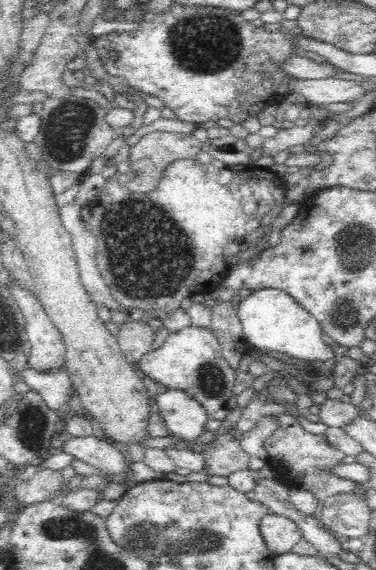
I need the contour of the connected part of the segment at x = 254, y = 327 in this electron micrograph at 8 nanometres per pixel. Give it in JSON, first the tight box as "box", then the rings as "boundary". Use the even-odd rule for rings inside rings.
{"box":[236,288,335,362],"boundary":[[[266,288],[243,298],[236,307],[243,333],[250,345],[261,352],[299,358],[308,362],[334,362],[335,350],[322,340],[320,323],[285,290]]]}

